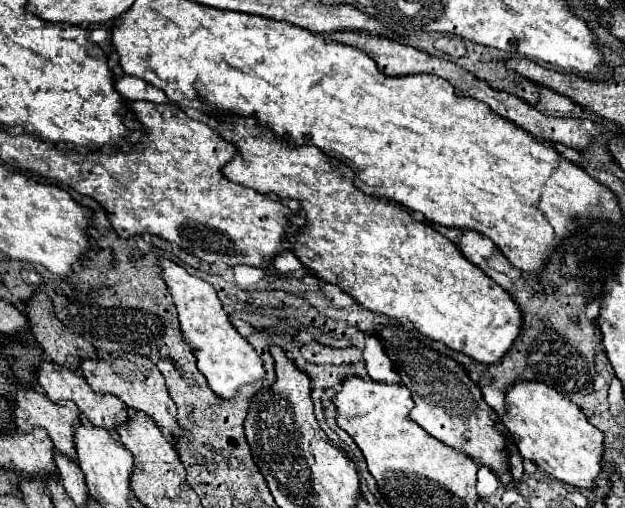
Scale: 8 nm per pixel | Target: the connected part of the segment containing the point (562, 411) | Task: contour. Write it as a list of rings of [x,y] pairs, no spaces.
[[[543,382],[515,384],[505,400],[509,412],[503,416],[503,424],[515,436],[513,442],[523,458],[543,468],[549,476],[575,488],[593,490],[597,486],[605,454],[603,432],[587,422],[577,404]]]

